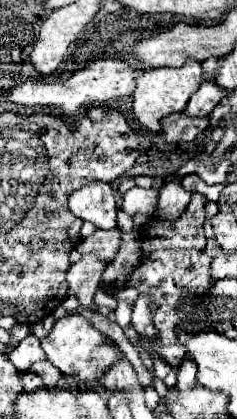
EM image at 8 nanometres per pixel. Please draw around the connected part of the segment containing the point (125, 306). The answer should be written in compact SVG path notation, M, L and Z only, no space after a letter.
M121 300L119 304L117 304L117 310L115 310L115 316L117 316L117 324L125 330L127 328L127 324L129 324L129 320L131 320L131 310L133 310L133 306L127 302L127 300Z

